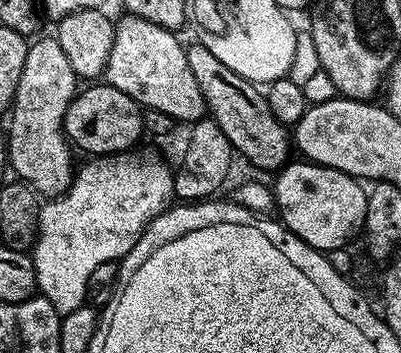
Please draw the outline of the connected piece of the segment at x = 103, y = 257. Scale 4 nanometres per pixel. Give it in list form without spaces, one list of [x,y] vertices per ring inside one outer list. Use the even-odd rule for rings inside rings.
[[[127,153],[122,157],[92,158],[87,161],[91,163],[74,172],[70,187],[62,195],[48,198],[40,206],[38,231],[29,254],[35,262],[38,294],[47,299],[61,317],[87,303],[87,286],[93,269],[127,256],[154,220],[153,213],[157,213],[157,205],[161,201],[157,181],[159,177],[165,177],[163,173],[168,164],[164,160],[134,159],[133,156]]]

